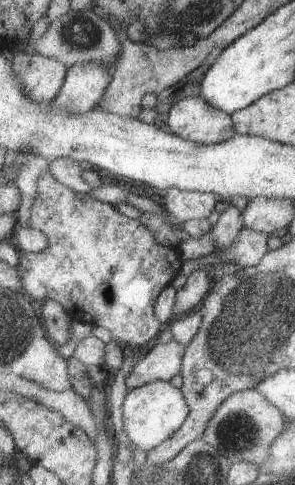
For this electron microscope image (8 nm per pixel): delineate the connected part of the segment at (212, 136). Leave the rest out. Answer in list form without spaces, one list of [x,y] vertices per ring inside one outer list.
[[[184,97],[168,111],[162,128],[198,144],[221,143],[234,136],[229,114],[210,106],[202,97]]]

